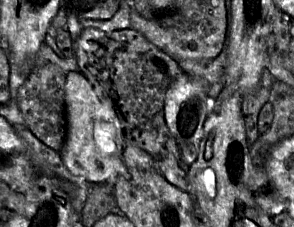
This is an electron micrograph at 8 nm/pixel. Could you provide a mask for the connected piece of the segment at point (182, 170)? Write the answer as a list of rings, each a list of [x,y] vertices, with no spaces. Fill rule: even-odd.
[[[84,28],[73,42],[78,70],[99,89],[115,110],[123,131],[124,143],[148,153],[165,179],[188,192],[190,166],[181,157],[179,145],[170,133],[164,117],[168,87],[183,70],[177,60],[157,48],[134,29],[104,32]]]

